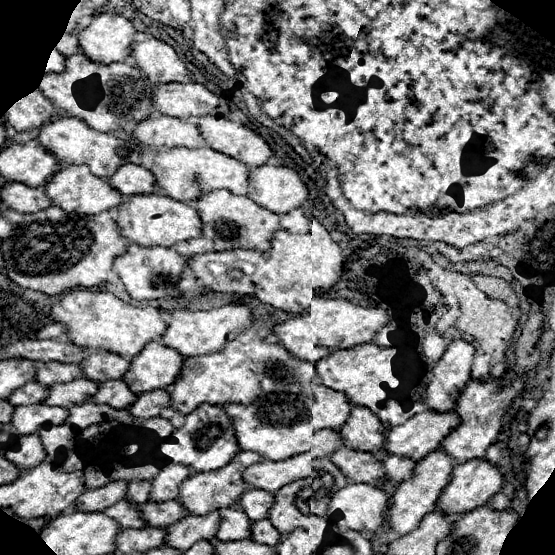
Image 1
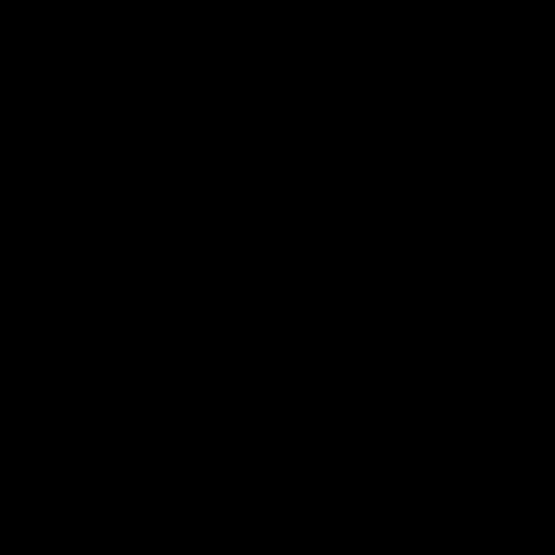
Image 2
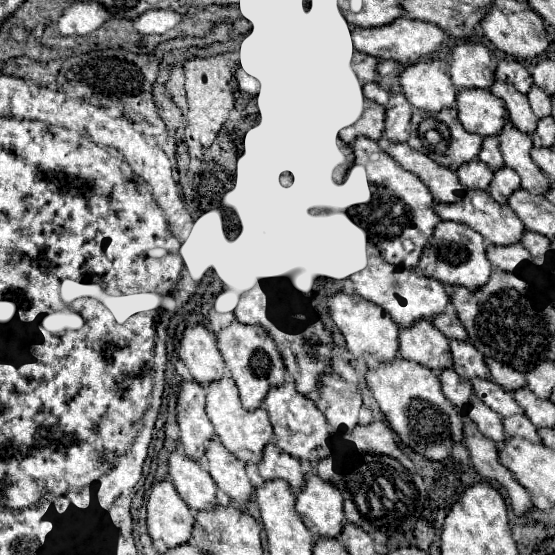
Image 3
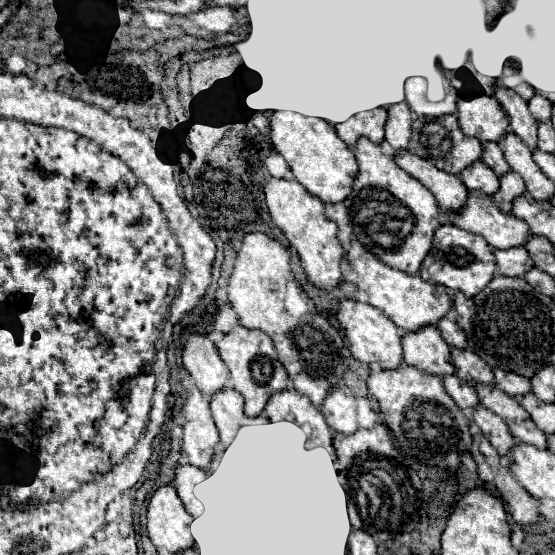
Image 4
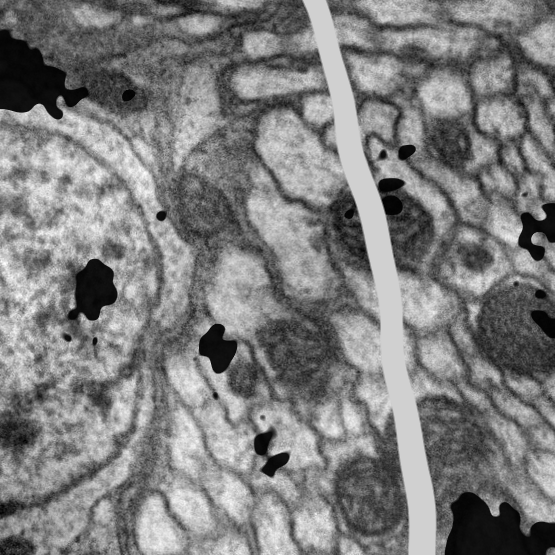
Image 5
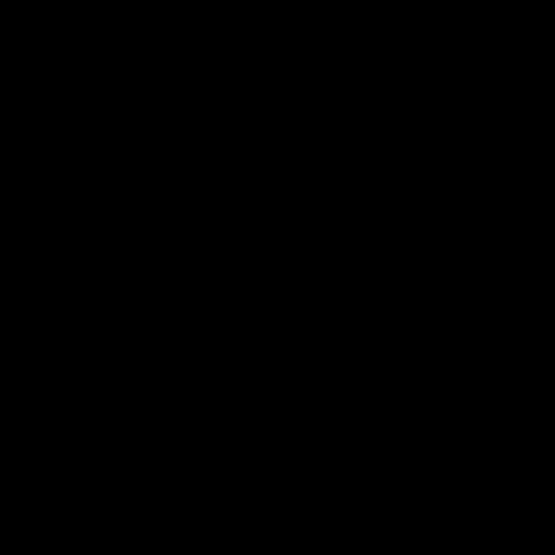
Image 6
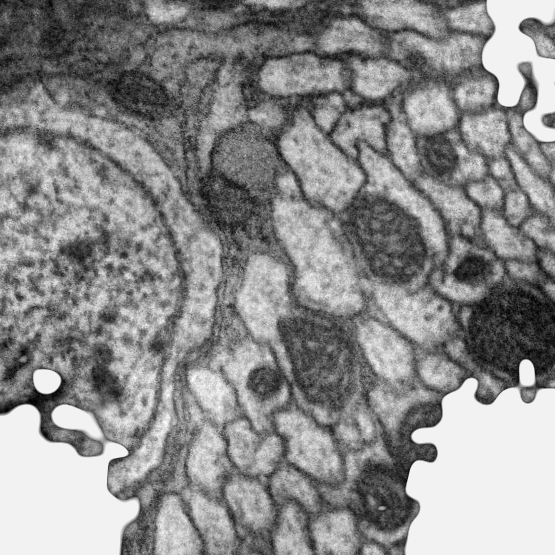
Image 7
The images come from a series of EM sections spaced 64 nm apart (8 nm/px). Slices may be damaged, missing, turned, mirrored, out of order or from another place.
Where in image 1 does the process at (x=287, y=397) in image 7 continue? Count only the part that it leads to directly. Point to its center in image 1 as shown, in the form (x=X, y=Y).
(x=231, y=222)

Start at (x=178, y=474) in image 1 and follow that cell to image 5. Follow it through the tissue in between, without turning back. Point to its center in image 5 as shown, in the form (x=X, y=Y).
(x=528, y=262)

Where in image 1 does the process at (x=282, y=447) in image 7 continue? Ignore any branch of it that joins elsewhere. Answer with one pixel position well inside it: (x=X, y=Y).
(x=184, y=175)

